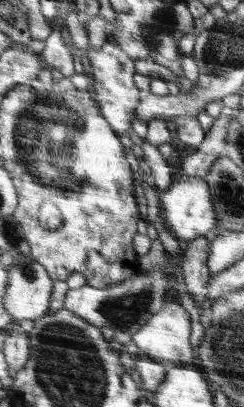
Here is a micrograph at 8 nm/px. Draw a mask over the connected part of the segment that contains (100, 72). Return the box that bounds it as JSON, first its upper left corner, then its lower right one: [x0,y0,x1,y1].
[88,41,142,135]

